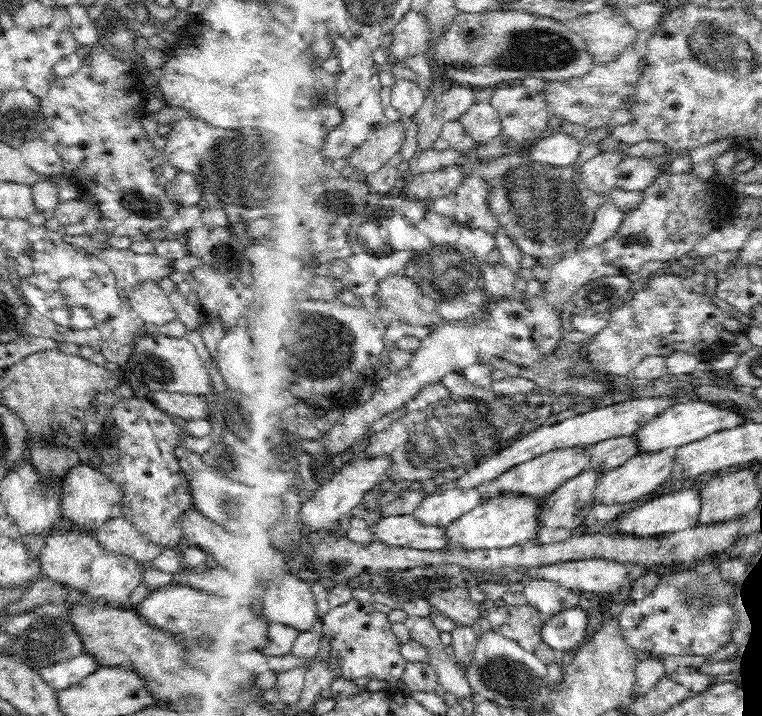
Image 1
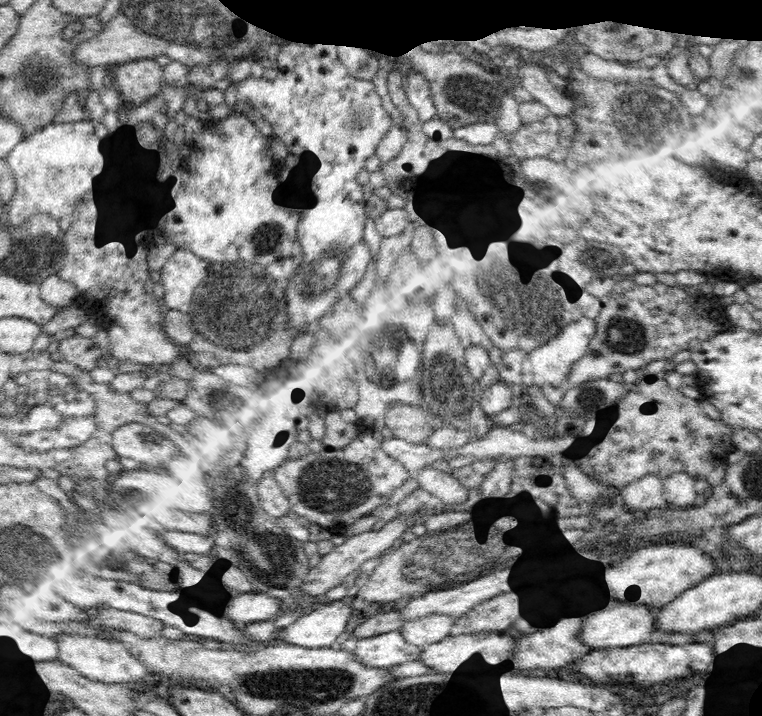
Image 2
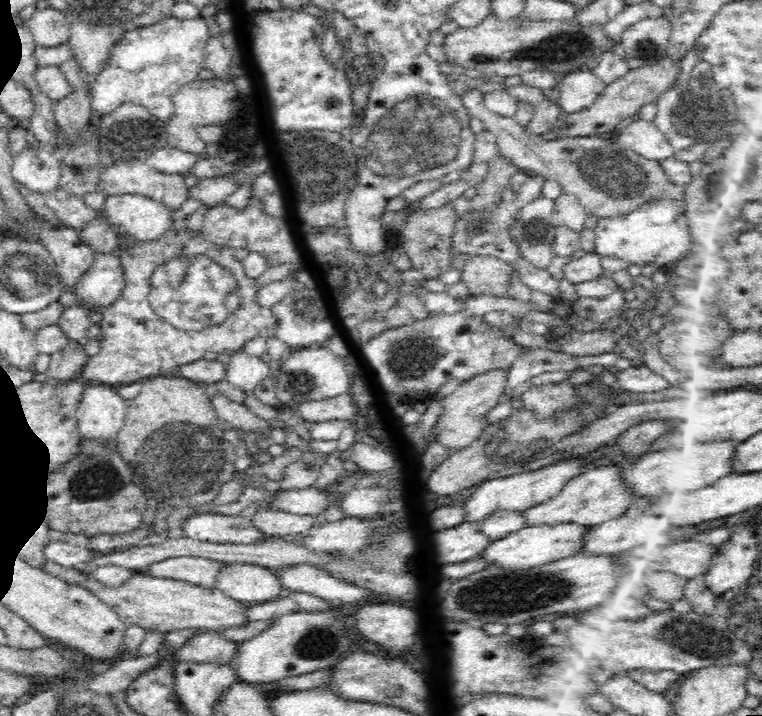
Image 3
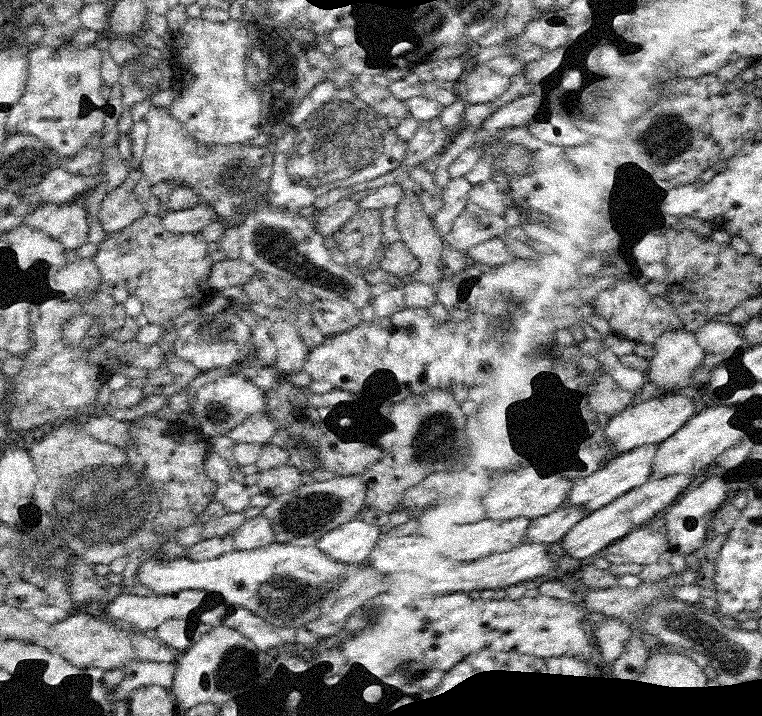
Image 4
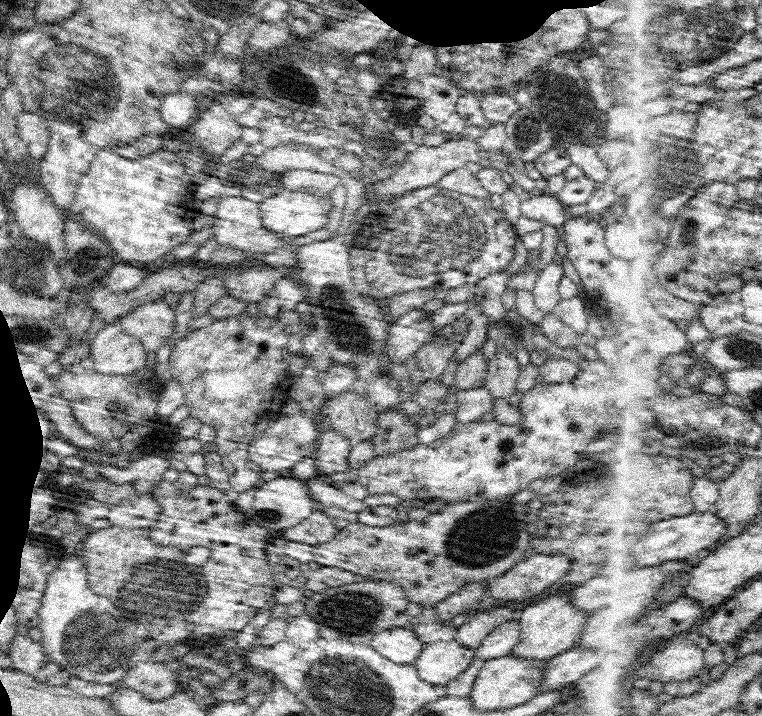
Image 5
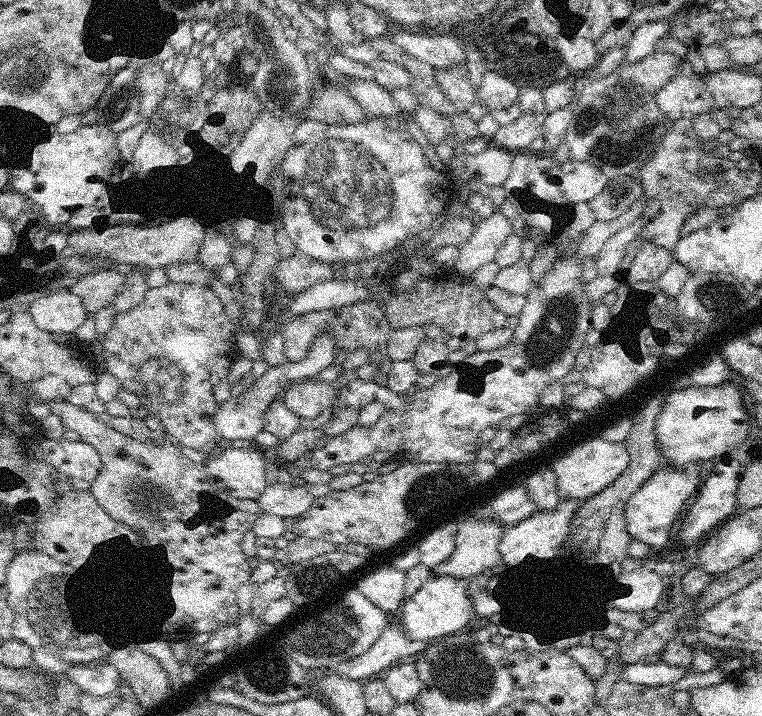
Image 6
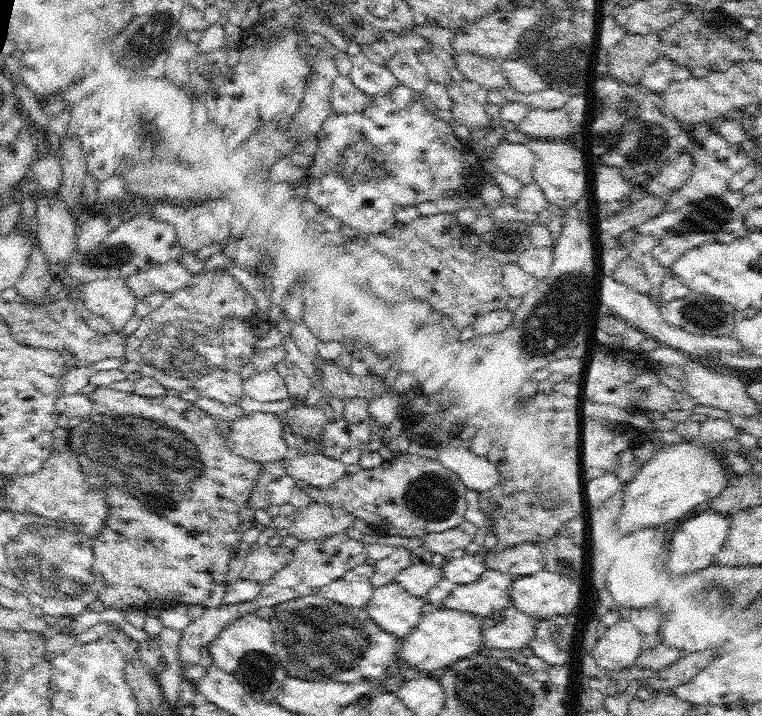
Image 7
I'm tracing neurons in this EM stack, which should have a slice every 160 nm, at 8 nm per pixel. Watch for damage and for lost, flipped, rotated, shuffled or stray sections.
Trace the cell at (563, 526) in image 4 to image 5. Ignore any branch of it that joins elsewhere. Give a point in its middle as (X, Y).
(564, 670)

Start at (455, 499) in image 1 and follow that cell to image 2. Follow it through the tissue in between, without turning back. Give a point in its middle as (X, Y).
(435, 628)

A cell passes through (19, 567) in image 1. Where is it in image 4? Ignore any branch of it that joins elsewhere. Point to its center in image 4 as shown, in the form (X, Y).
(150, 612)

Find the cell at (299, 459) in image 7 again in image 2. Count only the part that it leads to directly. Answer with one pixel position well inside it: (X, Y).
(197, 524)

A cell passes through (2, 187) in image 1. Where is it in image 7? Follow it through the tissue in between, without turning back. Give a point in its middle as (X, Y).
(110, 298)

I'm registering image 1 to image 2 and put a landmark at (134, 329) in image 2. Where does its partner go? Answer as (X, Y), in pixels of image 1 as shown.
(137, 190)

